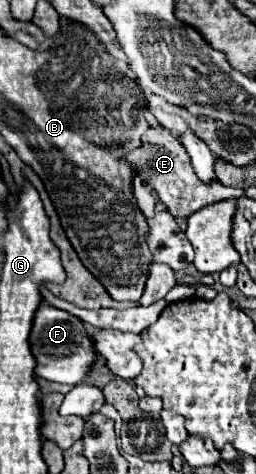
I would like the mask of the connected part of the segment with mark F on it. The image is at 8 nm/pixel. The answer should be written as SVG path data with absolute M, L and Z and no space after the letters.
M43 302L35 312L33 328L29 334L31 352L37 362L35 376L59 384L79 384L95 360L95 350L91 350L91 338L87 338L87 330L87 324L83 324L79 318Z

